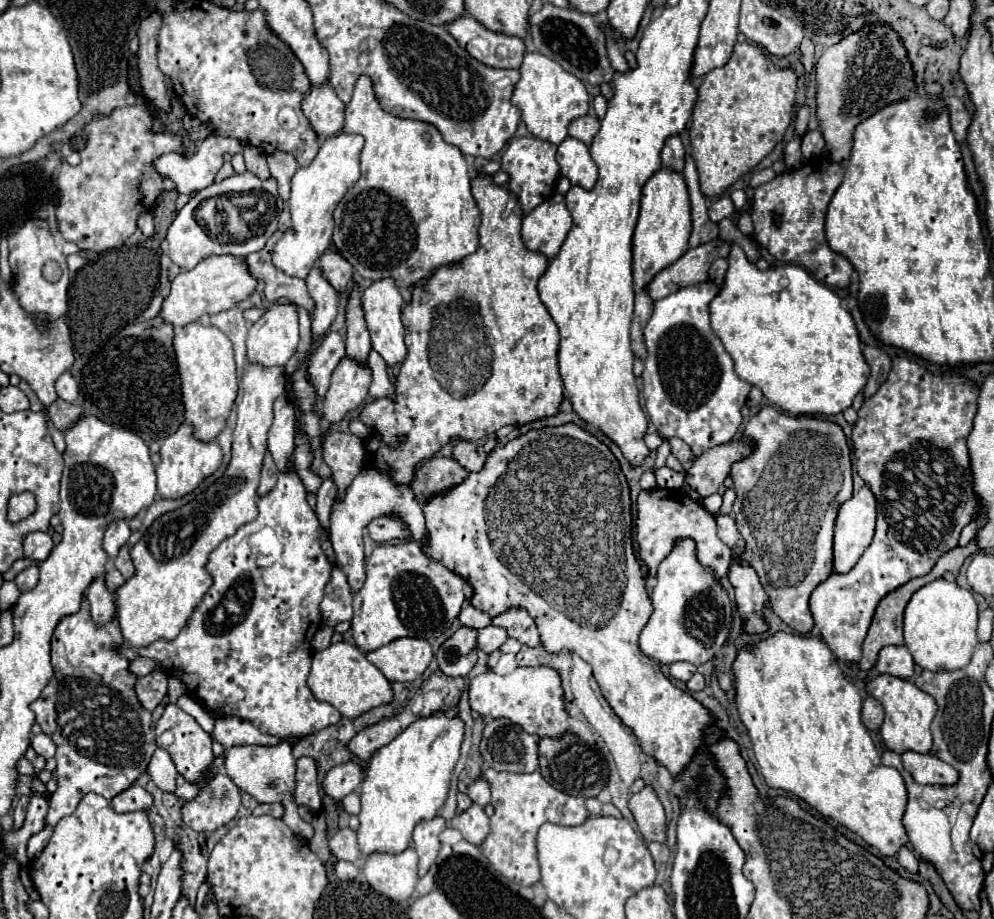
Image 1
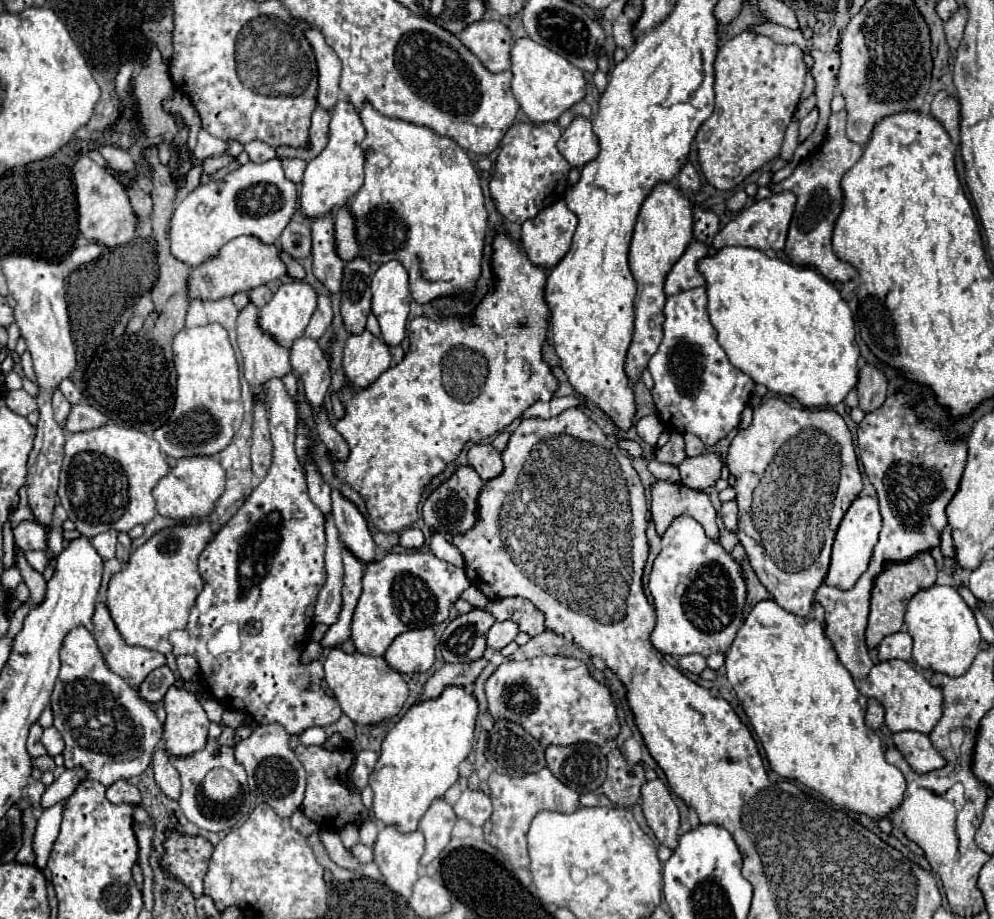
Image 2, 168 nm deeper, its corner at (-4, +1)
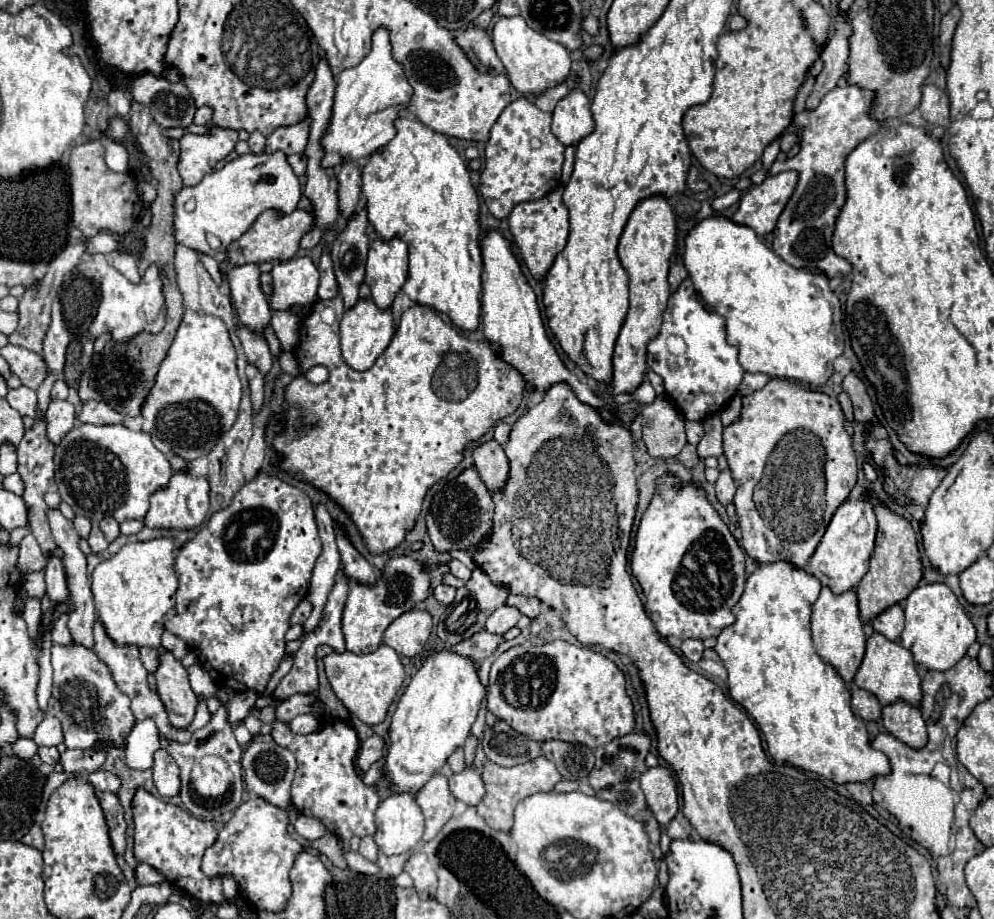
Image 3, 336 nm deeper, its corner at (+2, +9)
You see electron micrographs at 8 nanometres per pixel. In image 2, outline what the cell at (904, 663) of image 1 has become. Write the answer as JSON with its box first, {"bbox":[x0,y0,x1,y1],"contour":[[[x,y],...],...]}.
{"bbox":[878,632,912,662],"contour":[[[896,632],[886,636],[878,646],[878,658],[880,662],[888,660],[904,660],[912,662],[912,638],[906,632]]]}

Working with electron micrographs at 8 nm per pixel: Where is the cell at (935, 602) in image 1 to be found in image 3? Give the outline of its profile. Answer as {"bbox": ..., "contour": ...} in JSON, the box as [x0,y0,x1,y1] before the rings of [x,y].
{"bbox":[900,582,976,670],"contour":[[[942,582],[918,586],[904,602],[904,610],[906,626],[900,634],[900,642],[914,654],[914,662],[928,670],[950,670],[966,656],[968,646],[976,640],[972,620],[966,616],[954,592]]]}

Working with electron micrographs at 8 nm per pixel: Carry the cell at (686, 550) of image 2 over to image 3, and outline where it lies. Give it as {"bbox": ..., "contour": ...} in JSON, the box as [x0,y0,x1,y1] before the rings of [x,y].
{"bbox":[630,474,744,638],"contour":[[[674,474],[654,480],[656,492],[642,514],[630,568],[646,596],[646,610],[662,638],[718,636],[734,624],[732,606],[744,590],[744,550],[720,518],[698,482],[682,484]]]}

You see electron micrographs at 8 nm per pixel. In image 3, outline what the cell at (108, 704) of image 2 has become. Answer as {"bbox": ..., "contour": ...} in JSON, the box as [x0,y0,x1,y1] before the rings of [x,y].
{"bbox":[48,644,136,748],"contour":[[[54,644],[52,668],[54,686],[52,698],[48,702],[48,712],[62,722],[64,744],[68,748],[92,748],[100,738],[122,748],[124,738],[136,720],[132,716],[128,696],[118,690],[108,666],[100,662],[98,656],[84,646]]]}

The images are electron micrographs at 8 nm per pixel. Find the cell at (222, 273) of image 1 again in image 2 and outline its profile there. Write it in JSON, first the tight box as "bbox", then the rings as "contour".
{"bbox":[188,236,286,300],"contour":[[[240,236],[220,248],[220,254],[208,258],[200,266],[192,268],[188,276],[188,298],[190,300],[220,300],[232,298],[238,292],[250,292],[256,286],[278,280],[286,274],[282,260],[278,258],[278,248],[274,244],[262,244],[258,238]]]}

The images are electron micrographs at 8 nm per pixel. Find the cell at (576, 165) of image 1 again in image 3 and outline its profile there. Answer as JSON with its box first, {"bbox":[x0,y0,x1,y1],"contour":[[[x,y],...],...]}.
{"bbox":[552,90,594,146],"contour":[[[570,90],[552,112],[552,134],[564,146],[576,146],[594,130],[590,100],[582,90]]]}

